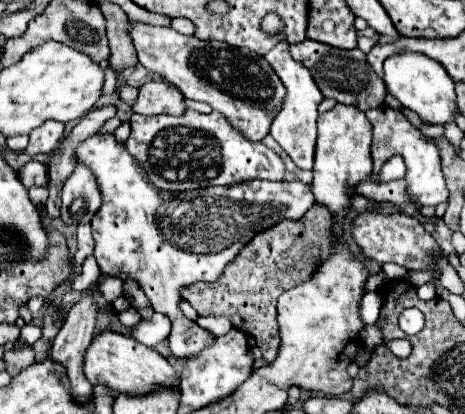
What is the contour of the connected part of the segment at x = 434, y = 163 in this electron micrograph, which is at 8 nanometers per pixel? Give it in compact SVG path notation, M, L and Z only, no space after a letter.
M379 106L373 110L365 112L371 126L373 126L373 146L371 146L371 156L373 156L373 172L381 168L381 164L393 156L401 154L405 164L407 164L407 188L415 204L419 206L437 206L447 200L447 186L445 186L445 176L441 172L441 156L439 156L439 146L433 142L433 138L423 136L423 132L407 122L407 118L389 106Z

